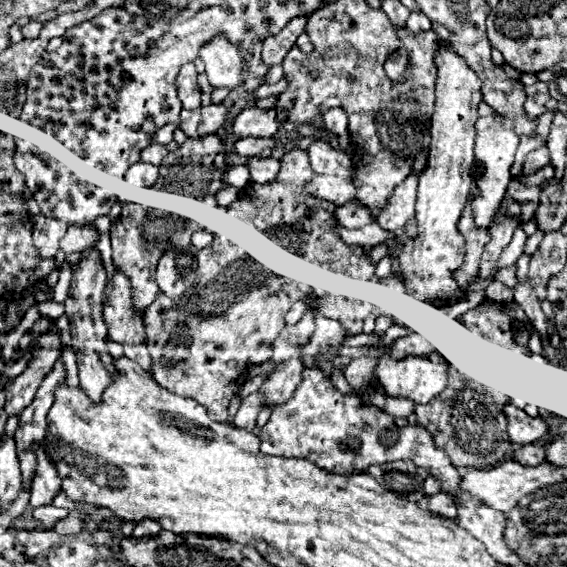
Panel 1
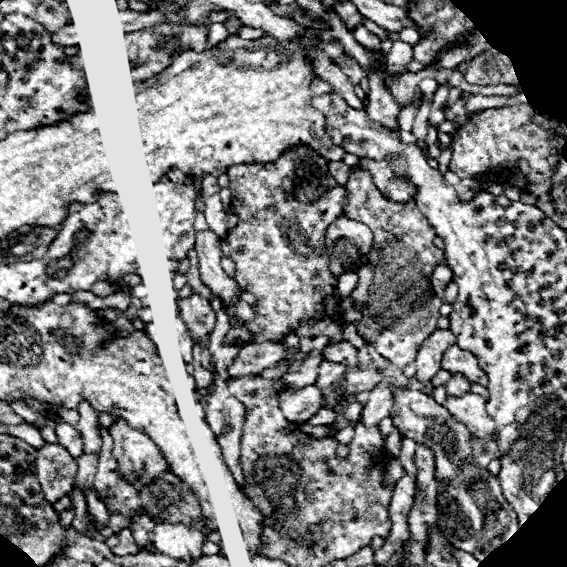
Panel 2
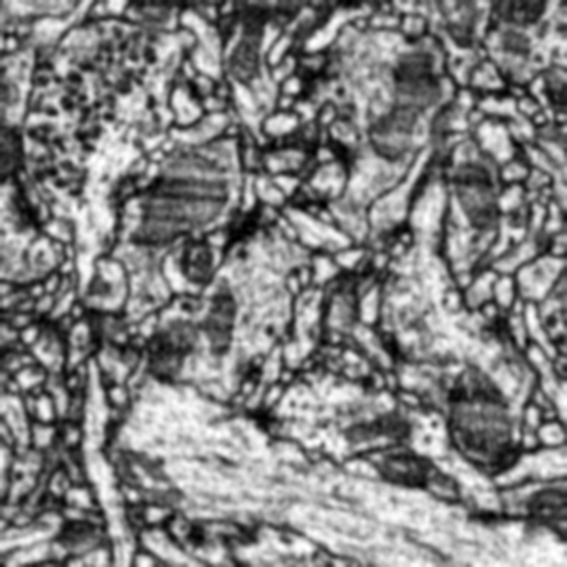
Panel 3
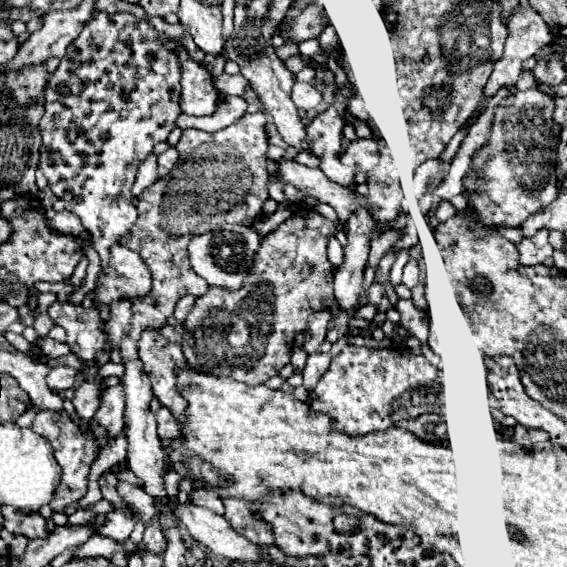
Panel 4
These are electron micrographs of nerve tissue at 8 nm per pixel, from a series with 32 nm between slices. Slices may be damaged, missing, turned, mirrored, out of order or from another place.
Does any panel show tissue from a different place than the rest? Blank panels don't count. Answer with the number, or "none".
none

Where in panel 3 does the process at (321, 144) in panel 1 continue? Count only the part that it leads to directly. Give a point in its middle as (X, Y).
(330, 179)

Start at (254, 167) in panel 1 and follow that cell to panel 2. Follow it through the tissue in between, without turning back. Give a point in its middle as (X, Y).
(344, 353)

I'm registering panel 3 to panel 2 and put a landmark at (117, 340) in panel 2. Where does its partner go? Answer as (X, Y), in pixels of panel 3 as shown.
(402, 335)

